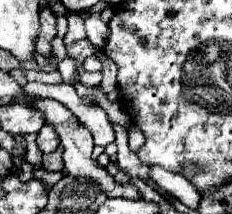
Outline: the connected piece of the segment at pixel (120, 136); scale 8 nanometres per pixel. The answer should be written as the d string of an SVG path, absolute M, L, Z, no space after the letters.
M112 124L112 128L116 130L116 144L118 144L118 166L130 176L130 178L140 178L144 182L152 180L150 176L150 168L142 168L138 156L130 150L128 146L128 134L120 124Z

